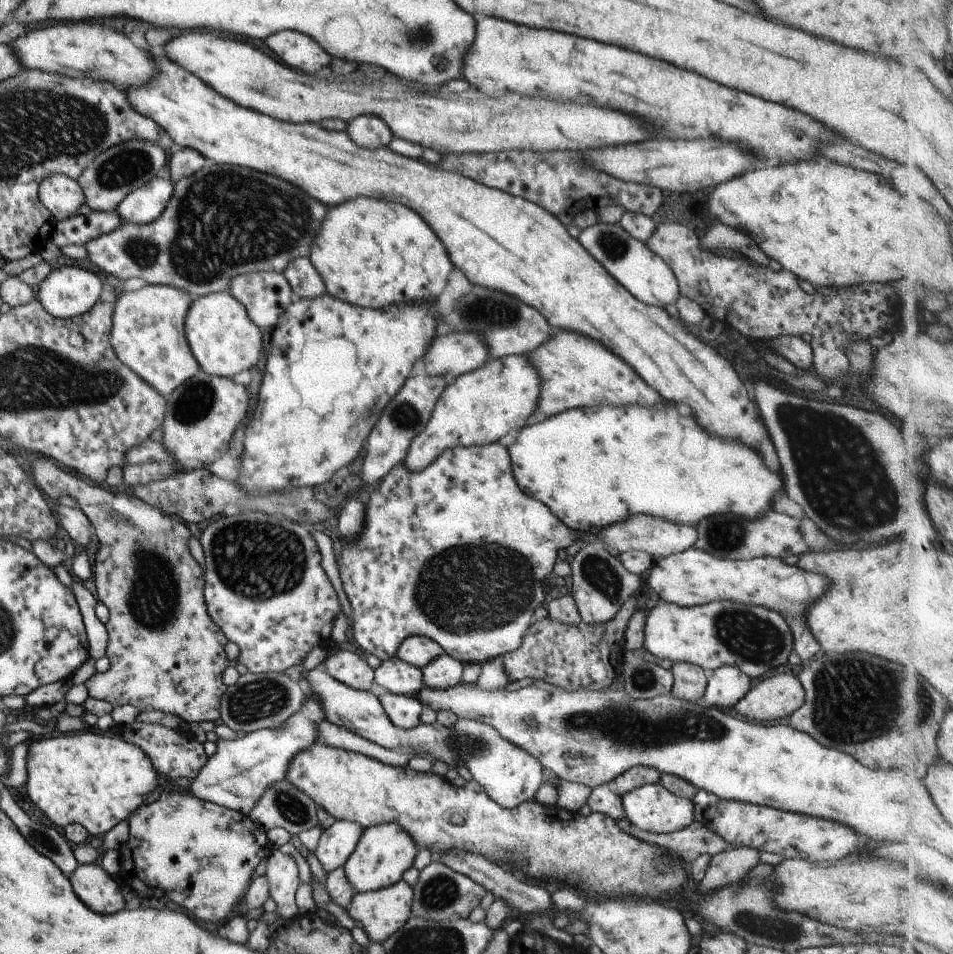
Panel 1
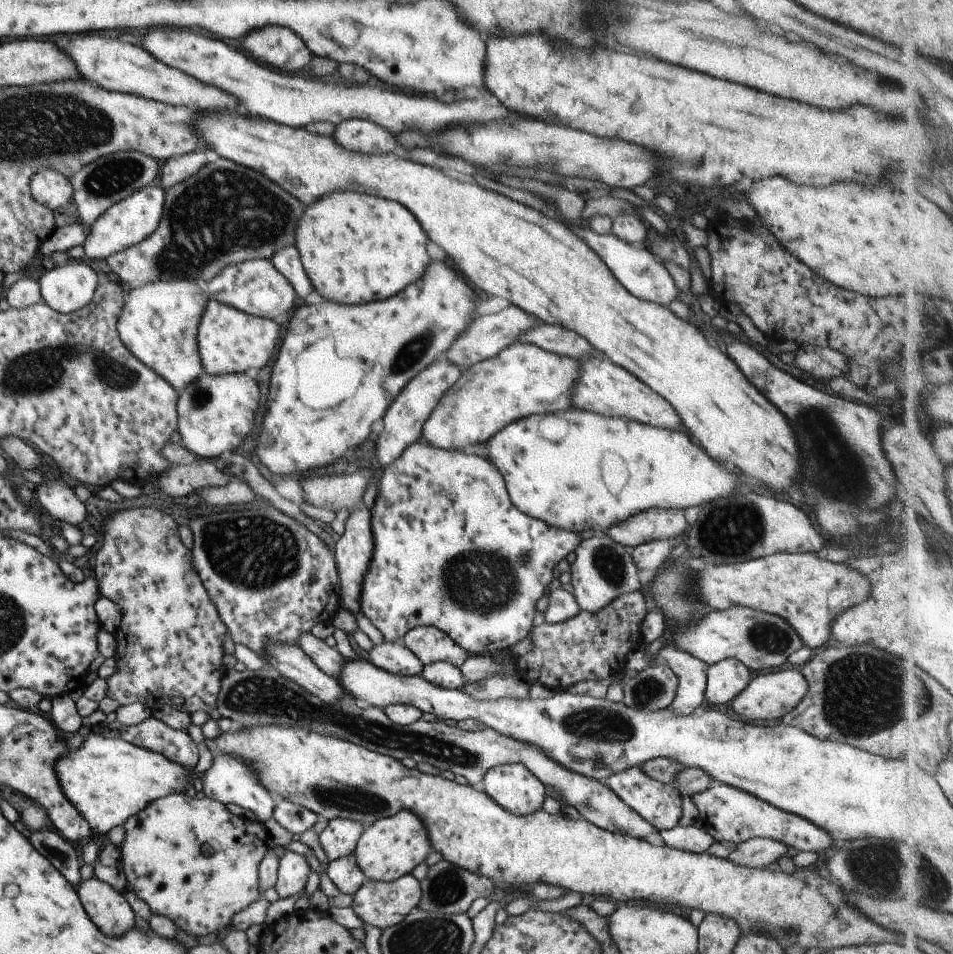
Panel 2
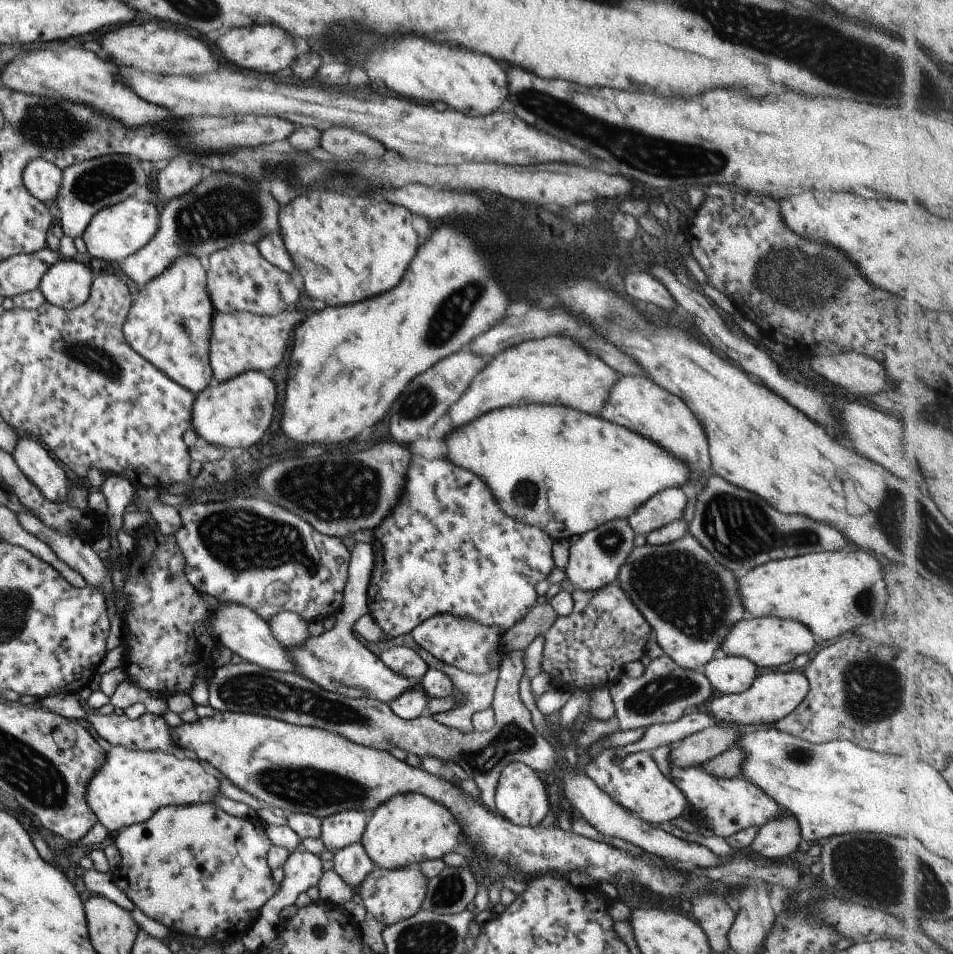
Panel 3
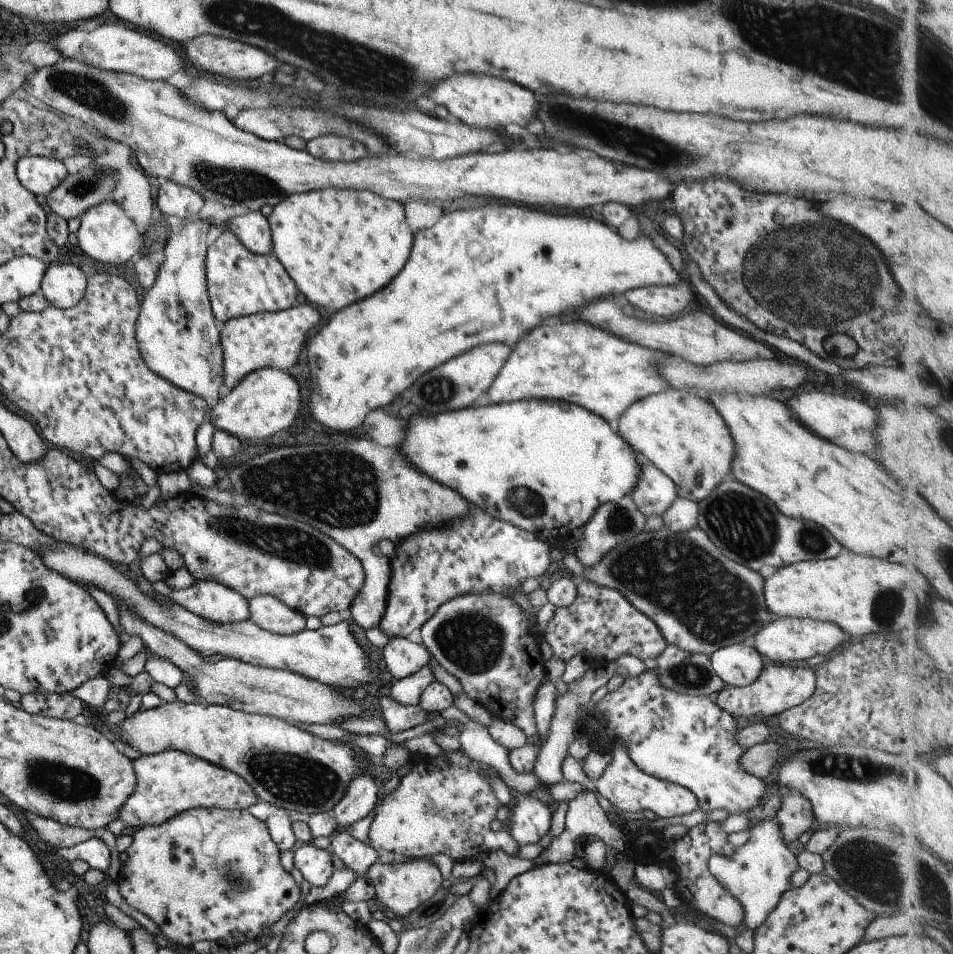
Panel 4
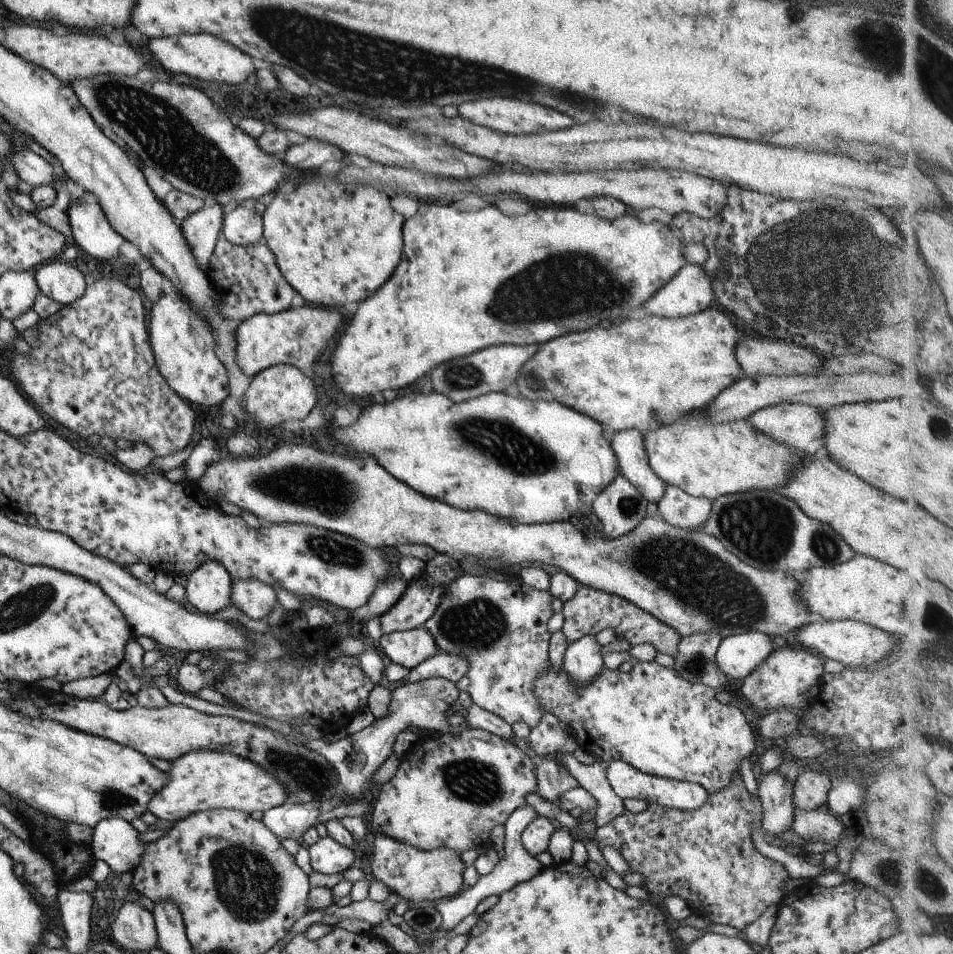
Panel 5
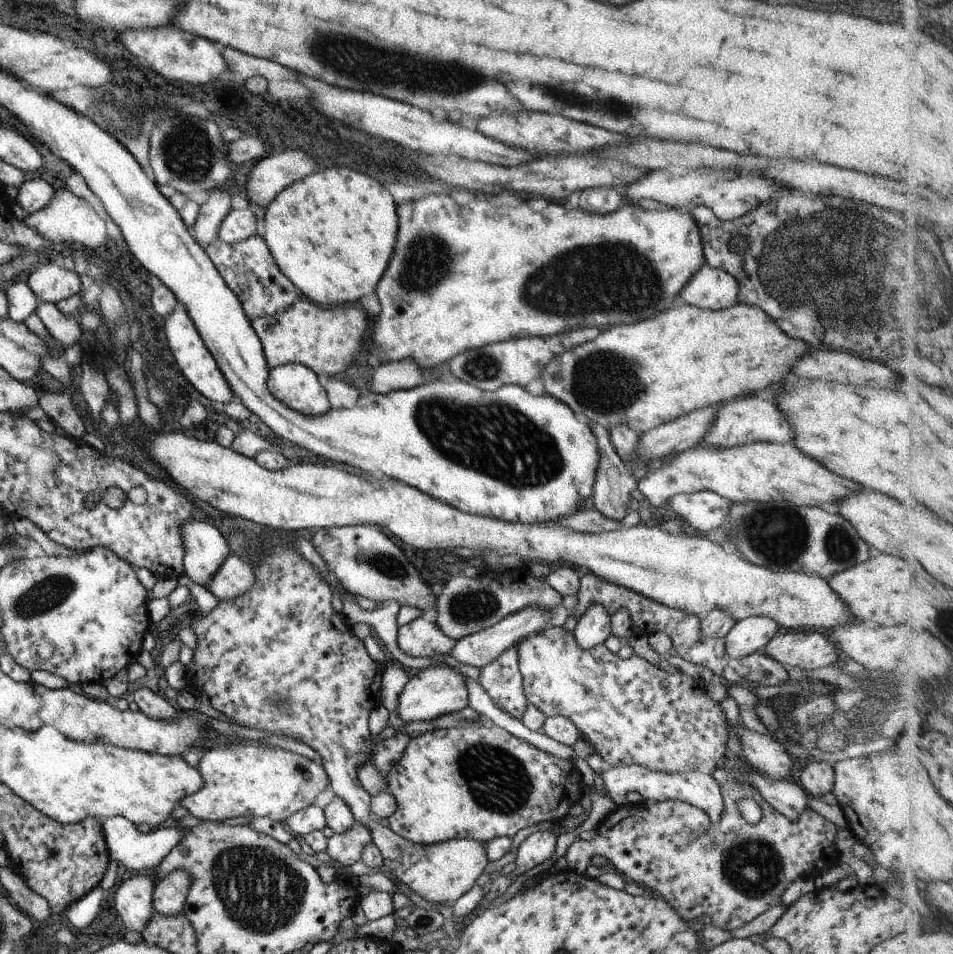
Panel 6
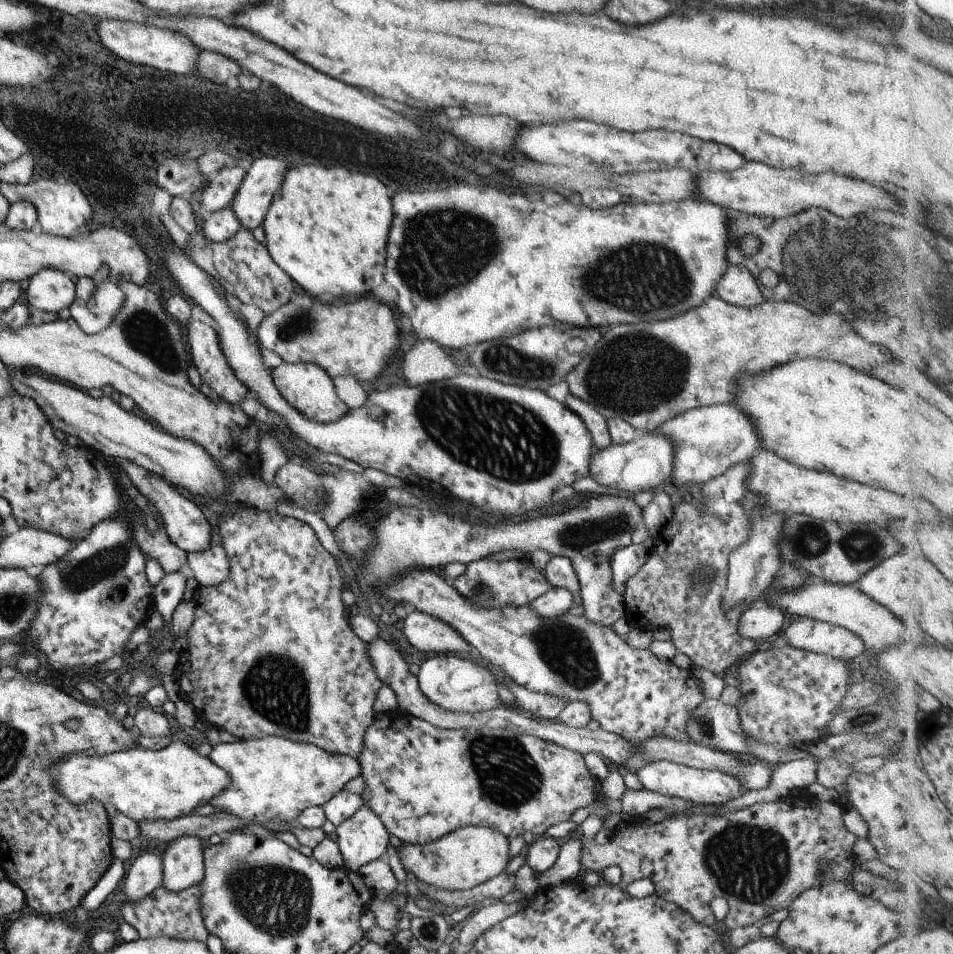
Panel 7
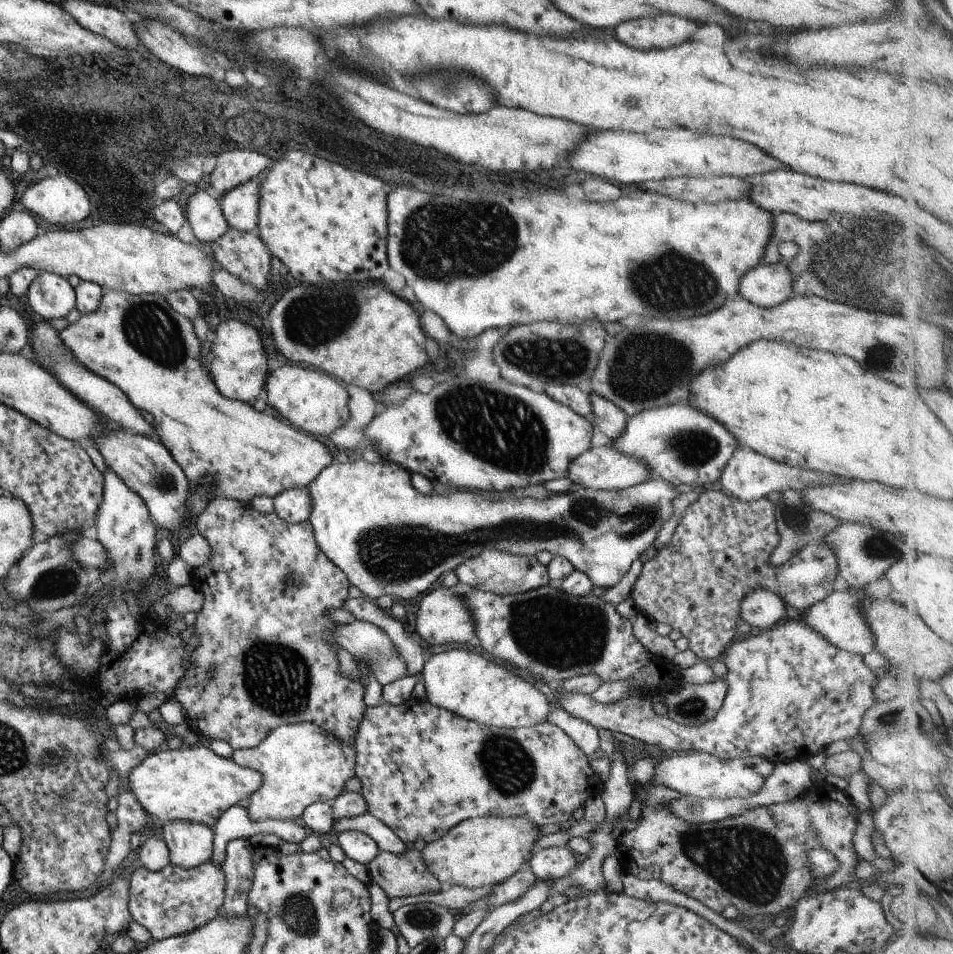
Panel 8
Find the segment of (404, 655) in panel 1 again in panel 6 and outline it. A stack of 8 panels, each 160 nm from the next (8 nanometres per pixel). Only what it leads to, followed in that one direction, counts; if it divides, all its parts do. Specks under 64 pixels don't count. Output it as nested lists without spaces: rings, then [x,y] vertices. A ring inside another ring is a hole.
[[[510,569],[504,572],[484,572],[476,578],[467,578],[458,573],[450,576],[435,596],[433,610],[437,613],[435,626],[451,640],[460,640],[467,635],[491,628],[525,606],[553,608],[561,605],[562,597],[549,587],[545,578],[531,576],[527,569]],[[514,645],[503,650],[493,662],[481,667],[477,681],[496,708],[516,720],[522,718],[528,701],[523,695]]]

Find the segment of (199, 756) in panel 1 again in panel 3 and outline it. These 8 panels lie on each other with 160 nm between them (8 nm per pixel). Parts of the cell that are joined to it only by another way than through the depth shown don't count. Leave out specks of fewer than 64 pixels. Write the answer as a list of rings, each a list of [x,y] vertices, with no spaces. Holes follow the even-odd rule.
[[[89,711],[86,718],[91,722],[93,730],[96,734],[114,746],[122,746],[126,749],[149,750],[149,751],[163,751],[166,753],[175,754],[175,756],[188,755],[181,751],[172,741],[172,732],[169,726],[162,720],[160,715],[155,713],[143,713],[139,718],[131,720],[127,718],[124,713],[115,714],[115,712],[107,715],[101,715],[97,711]]]

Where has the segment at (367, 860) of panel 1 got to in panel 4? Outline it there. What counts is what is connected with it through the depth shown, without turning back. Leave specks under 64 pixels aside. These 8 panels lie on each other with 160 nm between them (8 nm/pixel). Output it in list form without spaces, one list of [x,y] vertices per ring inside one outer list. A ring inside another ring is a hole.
[[[459,749],[449,754],[443,751],[439,759],[417,753],[412,755],[410,764],[407,774],[375,806],[367,833],[373,850],[397,859],[442,854],[454,862],[462,858],[482,862],[498,849],[511,852],[517,848],[502,827],[496,832],[489,827],[500,805],[483,772],[487,770],[499,778],[491,766],[469,760]]]

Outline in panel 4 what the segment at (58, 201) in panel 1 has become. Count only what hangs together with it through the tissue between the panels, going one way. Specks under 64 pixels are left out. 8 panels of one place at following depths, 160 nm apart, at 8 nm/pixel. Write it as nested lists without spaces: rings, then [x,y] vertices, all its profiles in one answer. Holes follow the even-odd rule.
[[[43,156],[21,157],[15,164],[17,181],[34,197],[45,198],[67,174],[61,161]]]

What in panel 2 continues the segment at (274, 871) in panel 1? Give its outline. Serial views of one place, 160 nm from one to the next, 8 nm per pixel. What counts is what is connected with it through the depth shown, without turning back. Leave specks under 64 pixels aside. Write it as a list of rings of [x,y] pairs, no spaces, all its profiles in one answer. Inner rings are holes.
[[[285,850],[278,860],[276,881],[272,886],[278,898],[289,898],[299,894],[304,889],[309,871],[310,866],[303,855]]]

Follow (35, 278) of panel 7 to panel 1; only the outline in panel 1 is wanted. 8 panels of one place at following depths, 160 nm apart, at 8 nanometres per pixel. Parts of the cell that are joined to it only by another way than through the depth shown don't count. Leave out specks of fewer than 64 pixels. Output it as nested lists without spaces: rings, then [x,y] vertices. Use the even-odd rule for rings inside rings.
[[[77,266],[51,269],[39,284],[37,300],[51,316],[71,318],[87,312],[99,299],[102,285],[90,271]]]

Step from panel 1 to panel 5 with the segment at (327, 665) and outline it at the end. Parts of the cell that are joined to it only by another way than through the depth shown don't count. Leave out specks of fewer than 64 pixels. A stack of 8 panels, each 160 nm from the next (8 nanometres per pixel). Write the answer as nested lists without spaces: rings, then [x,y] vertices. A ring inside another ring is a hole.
[[[231,579],[229,599],[251,620],[264,620],[277,601],[271,586],[256,579]]]

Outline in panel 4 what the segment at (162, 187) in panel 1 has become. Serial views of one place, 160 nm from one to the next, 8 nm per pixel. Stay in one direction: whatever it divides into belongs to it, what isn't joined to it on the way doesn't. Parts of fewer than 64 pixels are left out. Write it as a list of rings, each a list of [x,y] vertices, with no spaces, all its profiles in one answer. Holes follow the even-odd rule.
[[[105,200],[78,216],[77,250],[105,264],[124,264],[141,254],[145,236],[137,230],[137,224],[115,202]]]

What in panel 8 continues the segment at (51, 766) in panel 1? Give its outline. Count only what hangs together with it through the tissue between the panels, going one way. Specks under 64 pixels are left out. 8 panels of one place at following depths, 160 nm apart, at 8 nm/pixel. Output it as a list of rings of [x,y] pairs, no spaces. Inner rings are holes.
[[[299,722],[277,726],[253,748],[234,749],[230,759],[260,772],[264,778],[259,790],[247,799],[251,822],[265,818],[298,821],[307,805],[317,801],[329,803],[344,790],[345,780],[354,775],[355,751],[354,742],[339,742],[315,724]]]

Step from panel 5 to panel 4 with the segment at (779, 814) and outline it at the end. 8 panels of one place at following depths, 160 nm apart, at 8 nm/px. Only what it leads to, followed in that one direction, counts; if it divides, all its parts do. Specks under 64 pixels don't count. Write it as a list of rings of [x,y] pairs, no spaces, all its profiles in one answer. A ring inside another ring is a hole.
[[[774,816],[757,820],[749,832],[749,838],[731,856],[711,854],[707,860],[709,874],[741,904],[743,919],[741,924],[751,932],[759,928],[769,912],[777,905],[781,894],[790,889],[789,878],[797,870],[796,857],[789,852],[779,830],[779,822]]]

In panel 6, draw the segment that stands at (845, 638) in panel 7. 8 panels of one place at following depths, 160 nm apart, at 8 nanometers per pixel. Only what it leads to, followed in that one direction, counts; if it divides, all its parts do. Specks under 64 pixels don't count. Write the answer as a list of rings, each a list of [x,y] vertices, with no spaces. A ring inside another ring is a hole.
[[[789,630],[776,634],[762,651],[765,656],[769,656],[769,660],[781,664],[785,670],[789,670],[790,666],[813,670],[839,664],[842,660],[829,637],[819,632]]]

